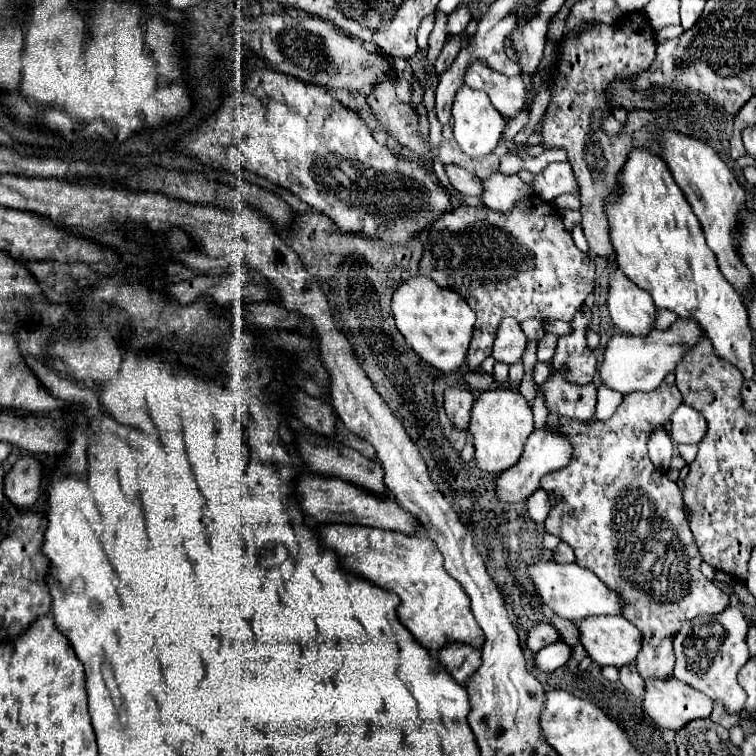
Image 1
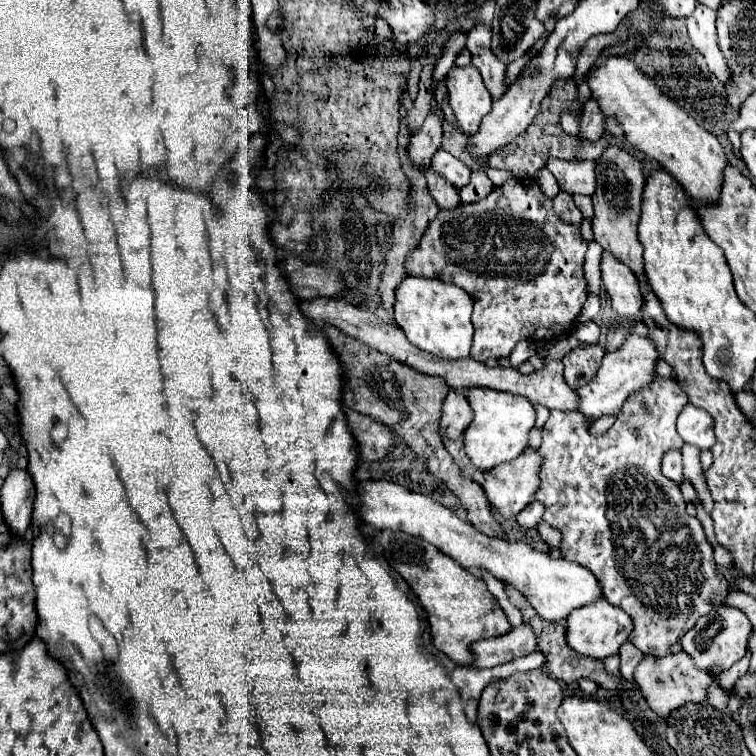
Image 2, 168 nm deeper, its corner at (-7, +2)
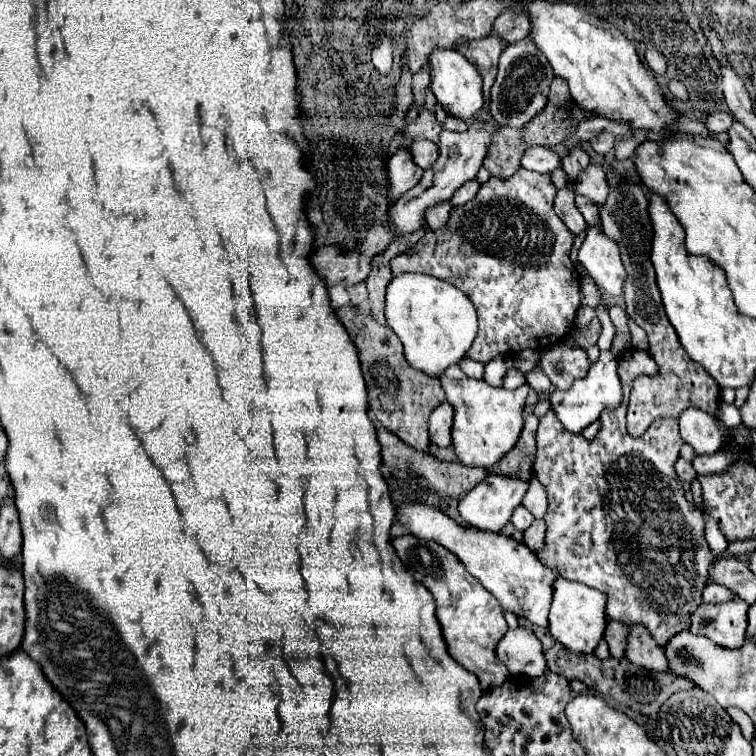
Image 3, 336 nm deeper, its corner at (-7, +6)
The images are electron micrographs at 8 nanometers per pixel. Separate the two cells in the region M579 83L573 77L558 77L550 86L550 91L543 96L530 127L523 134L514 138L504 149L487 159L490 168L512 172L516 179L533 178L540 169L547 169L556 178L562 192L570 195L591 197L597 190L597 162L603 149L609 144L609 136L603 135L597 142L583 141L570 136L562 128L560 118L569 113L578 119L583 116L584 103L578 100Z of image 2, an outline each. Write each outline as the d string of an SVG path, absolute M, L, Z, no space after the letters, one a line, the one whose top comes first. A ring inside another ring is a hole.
M558 77L550 86L550 91L543 96L542 103L539 105L530 127L523 134L514 138L504 149L494 153L487 159L490 168L506 170L512 172L516 179L533 178L538 170L543 169L543 164L547 158L561 158L561 160L579 161L588 159L598 159L603 149L609 144L609 136L603 135L597 142L583 141L570 136L562 128L560 118L562 114L569 113L578 119L583 116L584 103L578 100L579 83L573 77Z
M550 157L543 164L543 169L553 174L560 190L566 194L591 197L597 190L595 160L569 161Z

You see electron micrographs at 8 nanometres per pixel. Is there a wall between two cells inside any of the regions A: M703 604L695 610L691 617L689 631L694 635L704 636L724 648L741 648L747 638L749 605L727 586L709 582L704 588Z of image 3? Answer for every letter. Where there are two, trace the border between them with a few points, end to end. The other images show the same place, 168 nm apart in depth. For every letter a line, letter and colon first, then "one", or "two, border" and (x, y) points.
A: two, border (737, 597), (724, 602), (703, 603)

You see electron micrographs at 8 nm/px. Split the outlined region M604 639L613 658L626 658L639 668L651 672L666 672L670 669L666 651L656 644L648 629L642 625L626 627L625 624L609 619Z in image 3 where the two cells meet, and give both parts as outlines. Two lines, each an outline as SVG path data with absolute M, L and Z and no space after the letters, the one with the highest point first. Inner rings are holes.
M609 619L604 639L608 643L611 657L618 659L625 658L627 640L629 639L629 627Z
M642 625L629 627L625 658L639 668L645 668L651 672L666 672L670 669L666 651L656 644L648 629L643 628Z

